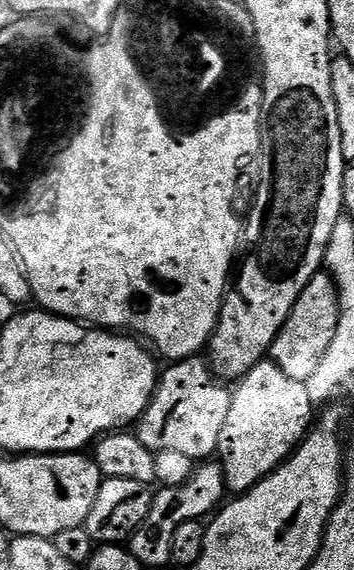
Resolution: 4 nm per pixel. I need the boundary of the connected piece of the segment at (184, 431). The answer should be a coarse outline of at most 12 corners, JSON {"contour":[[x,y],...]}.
{"contour":[[202,355],[162,369],[133,431],[153,453],[219,451],[232,389]]}

